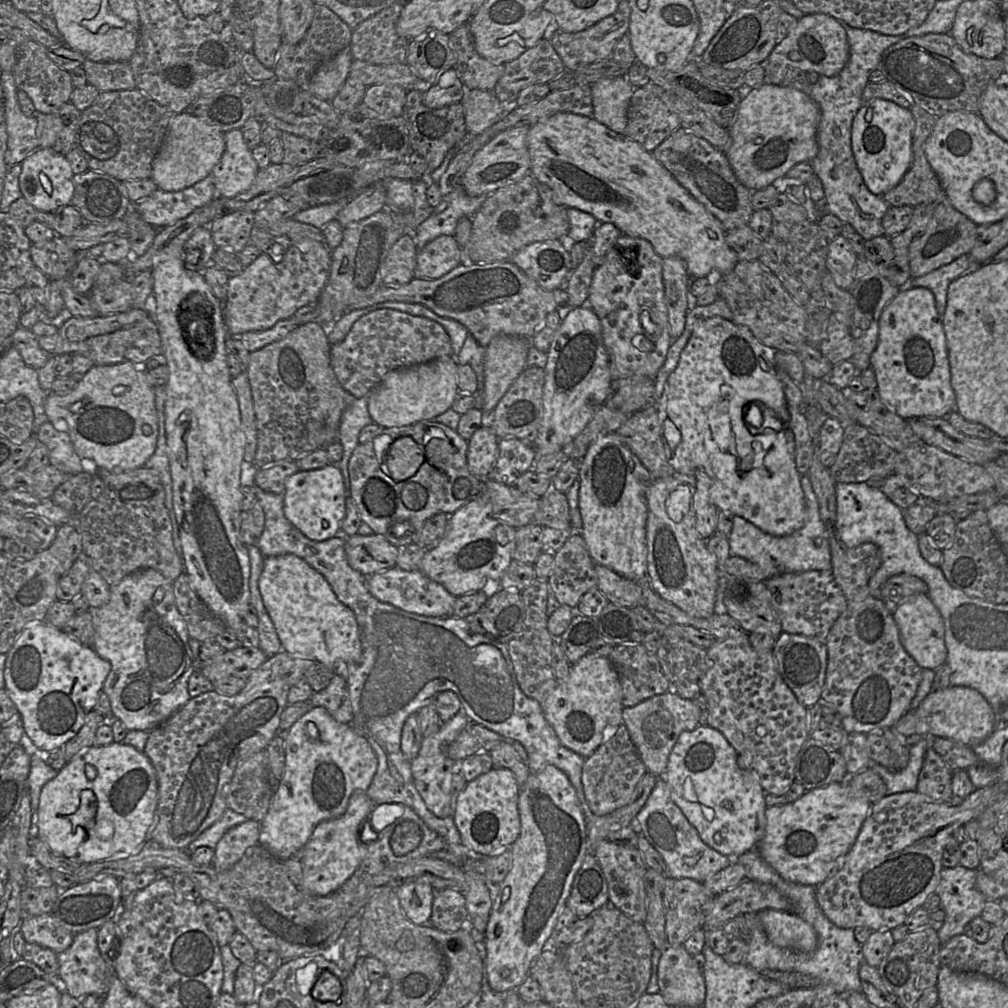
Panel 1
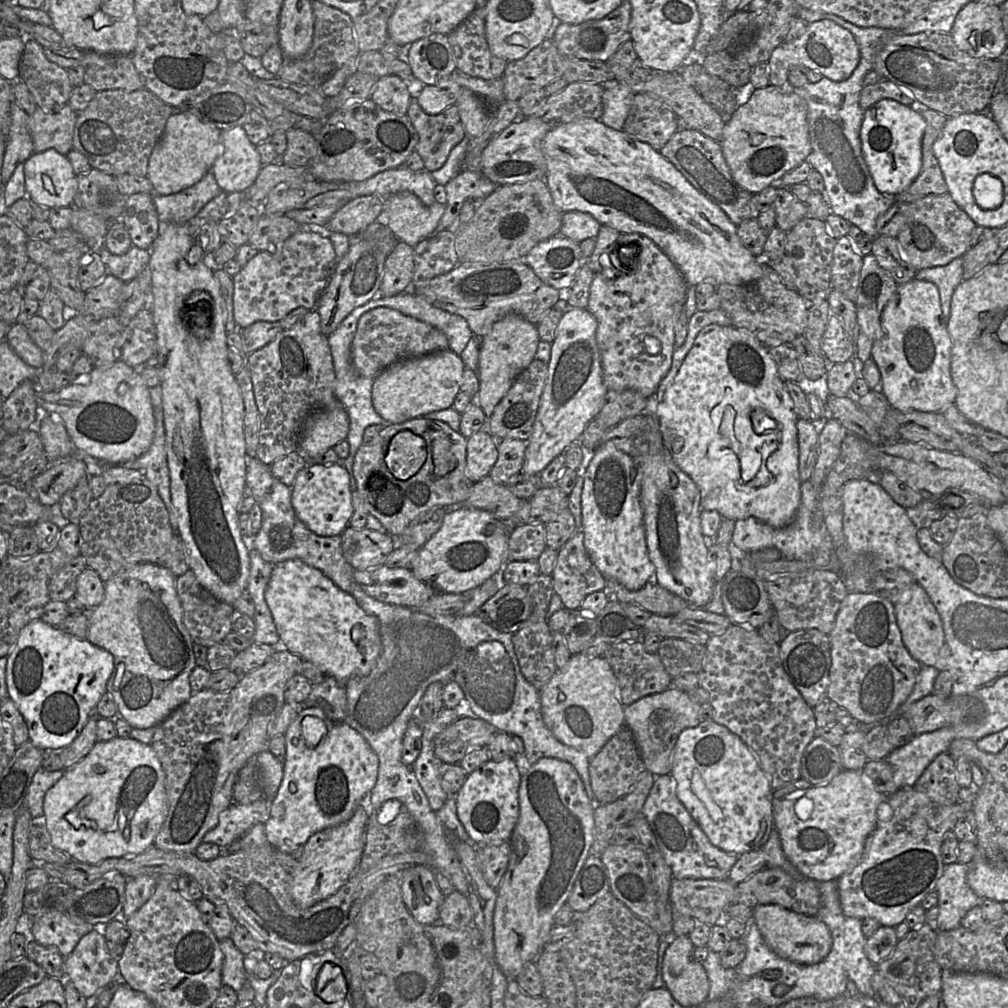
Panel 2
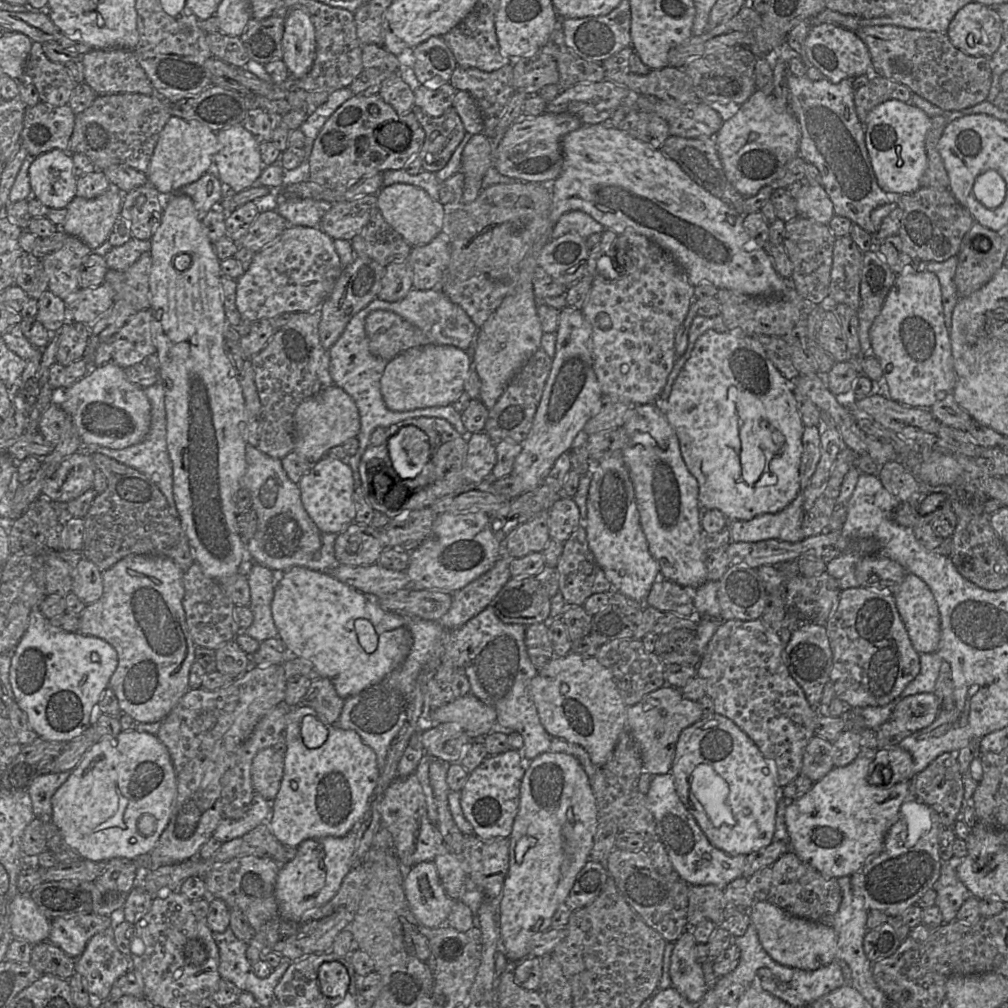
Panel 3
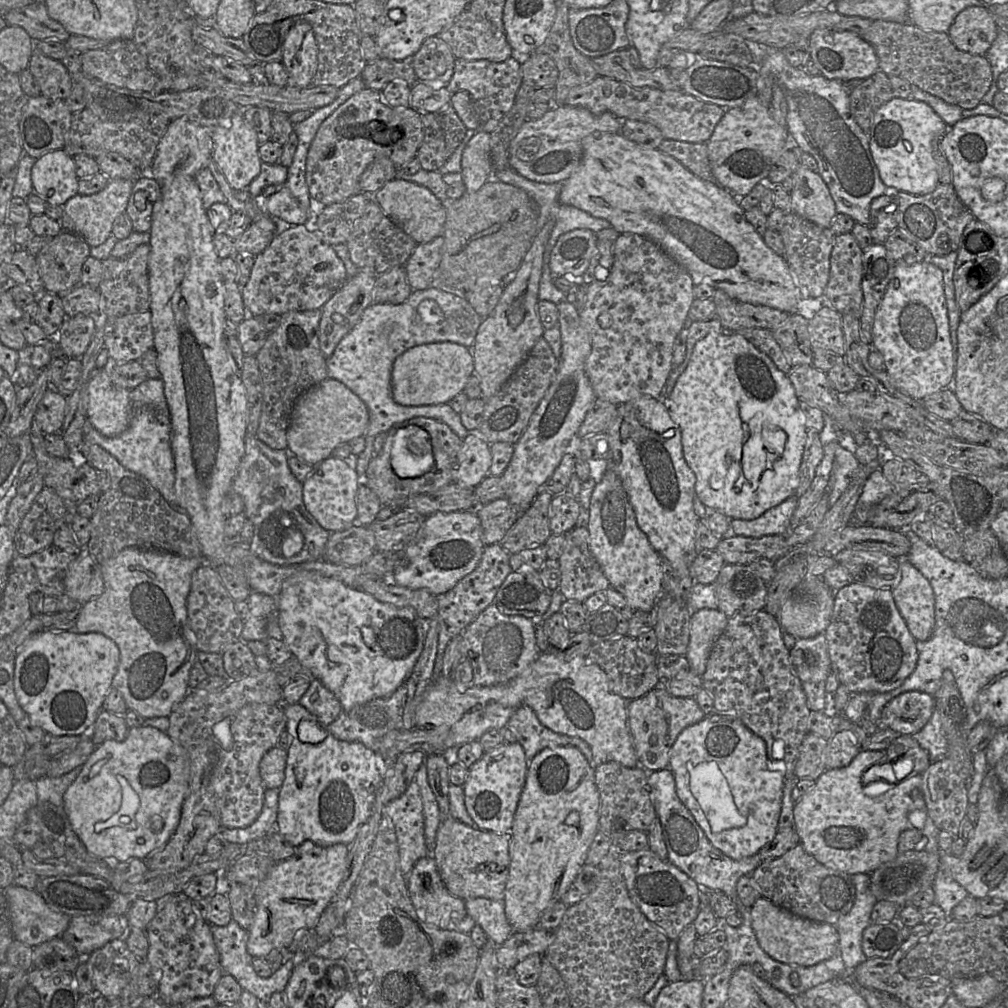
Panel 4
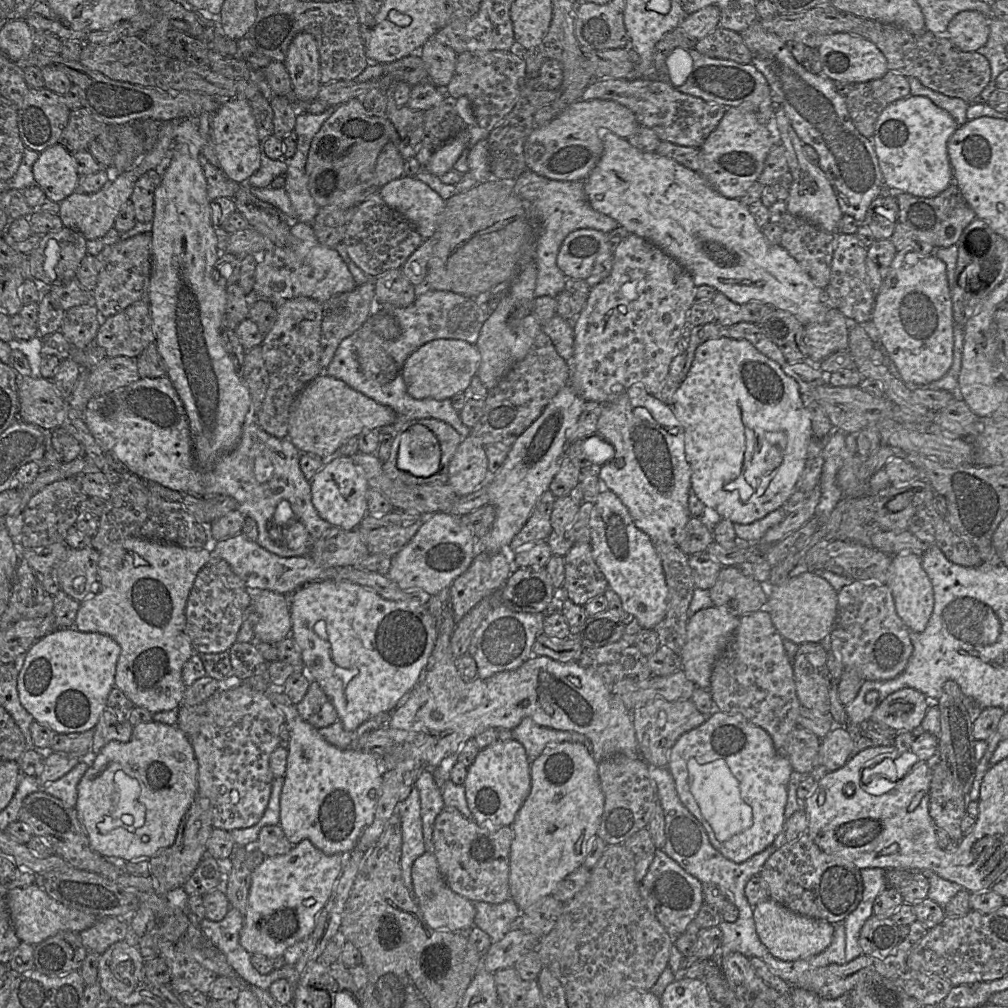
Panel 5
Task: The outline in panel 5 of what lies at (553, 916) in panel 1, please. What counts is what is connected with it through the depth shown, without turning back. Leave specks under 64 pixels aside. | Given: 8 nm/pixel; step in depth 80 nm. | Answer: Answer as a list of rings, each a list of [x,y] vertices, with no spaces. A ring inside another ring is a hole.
[[[579,742],[547,745],[531,762],[531,790],[512,823],[514,838],[510,847],[510,899],[524,911],[542,897],[552,895],[558,884],[583,865],[589,842],[597,834],[604,809],[598,762]]]

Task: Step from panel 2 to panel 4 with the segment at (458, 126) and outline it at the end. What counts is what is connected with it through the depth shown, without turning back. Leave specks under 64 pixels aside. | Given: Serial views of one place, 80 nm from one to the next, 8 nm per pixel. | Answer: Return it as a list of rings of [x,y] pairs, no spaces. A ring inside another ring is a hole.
[[[451,102],[436,112],[421,114],[424,139],[417,157],[425,170],[439,171],[463,140],[467,128]]]

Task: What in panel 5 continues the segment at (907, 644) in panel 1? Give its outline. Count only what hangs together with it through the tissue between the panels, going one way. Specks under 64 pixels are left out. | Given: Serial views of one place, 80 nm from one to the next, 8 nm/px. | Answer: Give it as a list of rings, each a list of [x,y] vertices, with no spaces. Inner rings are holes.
[[[901,553],[892,557],[886,584],[892,592],[896,612],[910,631],[921,633],[925,630],[934,609],[933,585],[922,567],[921,556]]]

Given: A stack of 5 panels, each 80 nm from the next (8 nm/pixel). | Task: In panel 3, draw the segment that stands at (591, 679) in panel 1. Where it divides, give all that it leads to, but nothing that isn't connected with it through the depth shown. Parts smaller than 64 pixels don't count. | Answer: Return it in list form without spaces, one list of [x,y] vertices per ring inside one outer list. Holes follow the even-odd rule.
[[[568,653],[565,657],[554,656],[531,681],[531,695],[537,708],[540,722],[554,737],[578,744],[589,754],[596,767],[602,767],[611,757],[618,737],[627,728],[627,708],[612,673],[595,657]]]

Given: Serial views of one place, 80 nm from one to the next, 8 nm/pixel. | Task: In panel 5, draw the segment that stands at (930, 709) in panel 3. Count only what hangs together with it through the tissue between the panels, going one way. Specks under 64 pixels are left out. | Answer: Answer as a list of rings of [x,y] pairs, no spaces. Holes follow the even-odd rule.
[[[902,688],[888,695],[873,711],[870,719],[896,731],[910,731],[921,725],[931,701],[914,688]]]

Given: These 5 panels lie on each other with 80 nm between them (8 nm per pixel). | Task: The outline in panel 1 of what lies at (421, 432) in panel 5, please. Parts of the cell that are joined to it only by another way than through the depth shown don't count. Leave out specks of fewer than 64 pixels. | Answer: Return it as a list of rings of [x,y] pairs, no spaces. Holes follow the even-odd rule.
[[[401,436],[391,444],[384,463],[388,475],[394,481],[401,482],[415,475],[424,460],[422,446],[410,436]]]

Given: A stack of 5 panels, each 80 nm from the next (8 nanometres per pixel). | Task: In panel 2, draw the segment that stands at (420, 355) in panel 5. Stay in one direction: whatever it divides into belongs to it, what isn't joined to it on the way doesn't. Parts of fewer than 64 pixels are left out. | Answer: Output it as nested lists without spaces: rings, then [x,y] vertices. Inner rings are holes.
[[[450,349],[399,360],[375,378],[372,388],[373,407],[383,419],[392,424],[450,408],[460,392],[464,369],[460,355]]]

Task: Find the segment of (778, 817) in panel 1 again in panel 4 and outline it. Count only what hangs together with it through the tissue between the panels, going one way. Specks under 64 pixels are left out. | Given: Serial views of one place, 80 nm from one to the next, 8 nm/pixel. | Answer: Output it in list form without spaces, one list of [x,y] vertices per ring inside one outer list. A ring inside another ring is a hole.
[[[862,749],[844,767],[826,769],[815,785],[799,800],[795,801],[793,815],[794,828],[805,851],[823,865],[850,875],[871,873],[886,862],[894,860],[898,854],[898,841],[902,831],[912,826],[909,815],[914,811],[927,811],[922,793],[922,774],[905,777],[893,785],[879,791],[865,787],[863,774],[873,765],[885,761],[885,750]]]

